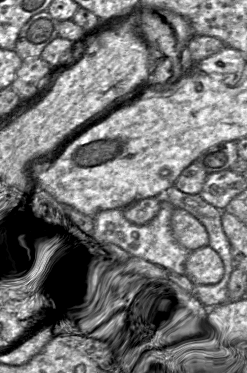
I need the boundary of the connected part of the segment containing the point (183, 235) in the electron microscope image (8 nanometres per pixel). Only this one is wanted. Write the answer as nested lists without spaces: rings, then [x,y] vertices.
[[[173,209],[171,226],[177,242],[188,251],[194,251],[209,244],[209,235],[204,225],[185,210]]]

